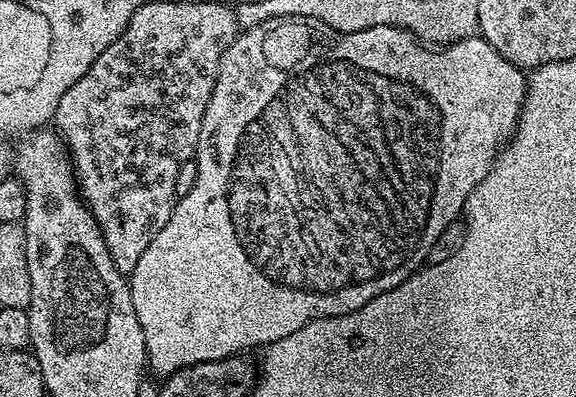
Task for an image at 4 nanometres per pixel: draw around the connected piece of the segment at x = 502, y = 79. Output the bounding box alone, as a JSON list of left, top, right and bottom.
[130,16,525,378]

